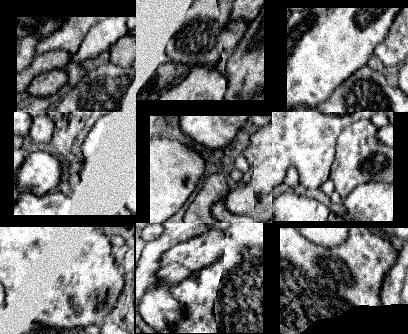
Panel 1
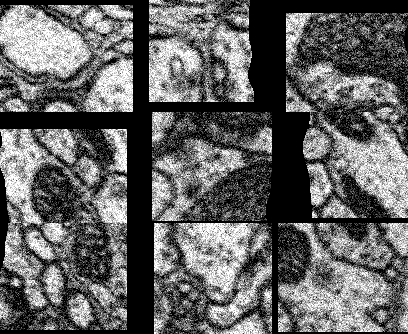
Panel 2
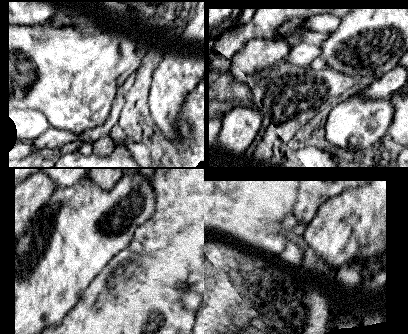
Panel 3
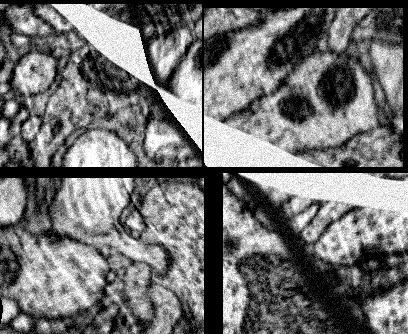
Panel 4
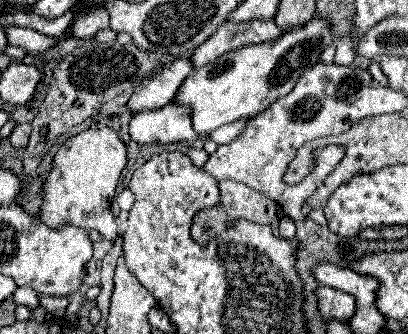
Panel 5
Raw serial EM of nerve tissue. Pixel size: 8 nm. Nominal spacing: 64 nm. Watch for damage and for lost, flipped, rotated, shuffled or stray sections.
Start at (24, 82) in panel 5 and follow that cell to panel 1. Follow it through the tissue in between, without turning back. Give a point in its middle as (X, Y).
(48, 83)

